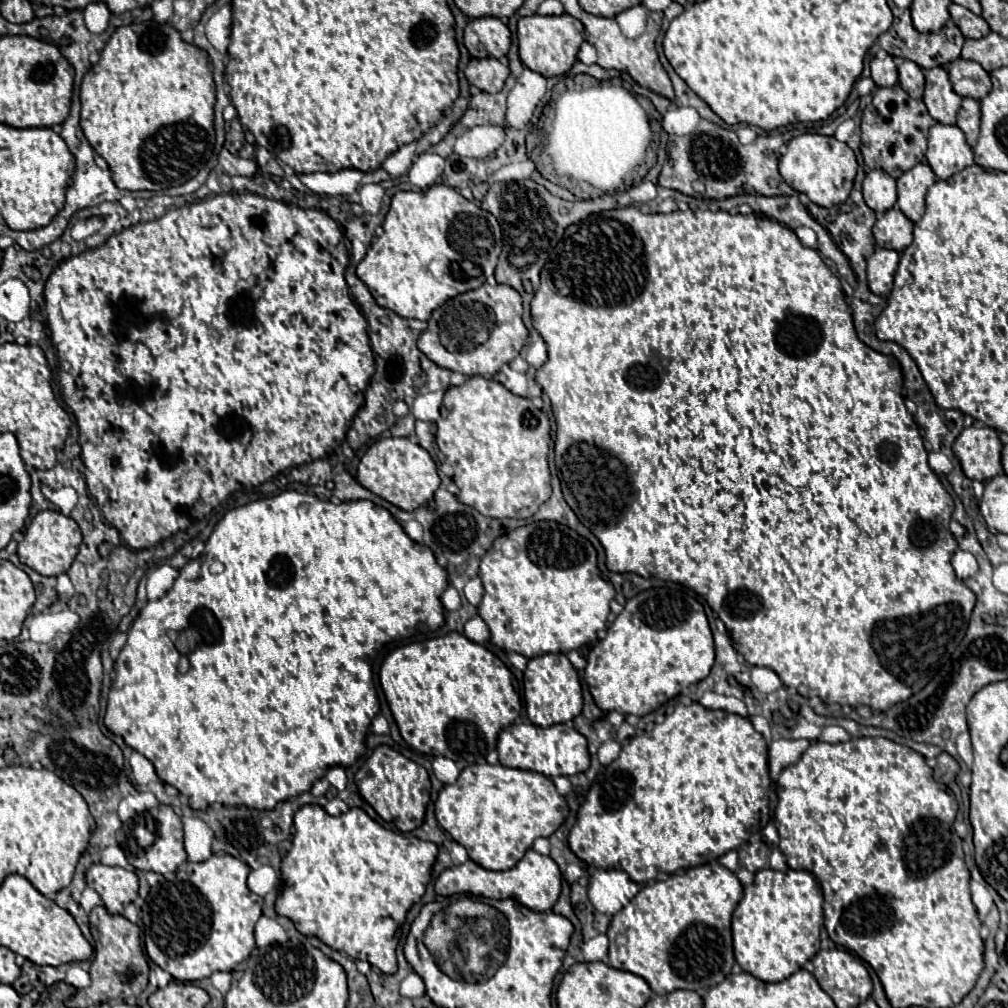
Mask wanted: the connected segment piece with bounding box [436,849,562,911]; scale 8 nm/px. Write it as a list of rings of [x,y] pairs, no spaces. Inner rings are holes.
[[[534,849],[526,851],[522,861],[508,871],[488,871],[468,859],[462,865],[442,871],[442,875],[436,881],[438,895],[472,893],[472,895],[490,897],[490,899],[516,899],[520,905],[524,905],[532,911],[550,911],[554,907],[554,903],[558,901],[560,891],[562,891],[562,873],[560,873],[558,865],[554,863],[552,857],[540,855]]]

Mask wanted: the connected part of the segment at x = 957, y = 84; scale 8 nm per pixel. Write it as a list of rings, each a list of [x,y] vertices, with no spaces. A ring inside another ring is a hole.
[[[956,59],[948,67],[948,75],[954,85],[954,91],[962,97],[972,97],[972,99],[980,101],[992,89],[988,71],[984,71],[982,65],[978,65],[976,61]]]

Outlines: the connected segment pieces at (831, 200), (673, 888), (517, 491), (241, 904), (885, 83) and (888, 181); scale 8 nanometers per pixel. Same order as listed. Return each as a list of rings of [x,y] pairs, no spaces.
[[[804,133],[790,139],[786,153],[780,157],[780,175],[784,177],[784,181],[798,193],[808,195],[810,201],[820,207],[834,207],[848,199],[856,169],[856,155],[846,143],[818,133]]]
[[[710,861],[698,867],[690,867],[678,873],[672,873],[664,881],[652,881],[638,891],[638,895],[612,917],[608,927],[610,951],[608,963],[616,969],[630,971],[648,981],[650,989],[656,995],[668,995],[676,989],[710,989],[722,983],[734,965],[732,953],[732,913],[742,899],[742,883],[736,873],[722,867],[718,861]]]
[[[468,377],[464,385],[450,387],[444,393],[444,405],[440,409],[440,419],[436,421],[436,445],[446,455],[454,467],[454,483],[460,487],[458,499],[472,505],[486,517],[514,517],[528,519],[538,507],[550,499],[550,469],[548,469],[548,449],[550,449],[550,419],[532,405],[530,399],[510,393],[502,383],[488,377]]]
[[[212,855],[206,861],[186,861],[172,875],[164,877],[150,893],[142,907],[144,945],[148,957],[168,971],[178,981],[198,981],[210,977],[214,971],[232,971],[238,963],[248,959],[254,943],[254,925],[262,915],[262,897],[246,887],[250,867],[232,855]]]
[[[886,55],[884,59],[872,59],[870,63],[872,69],[872,79],[876,85],[880,87],[894,87],[898,83],[898,71],[896,71],[896,63],[894,57]]]
[[[872,169],[864,177],[862,193],[870,209],[874,209],[876,213],[884,213],[896,203],[896,179],[892,179],[882,169]]]

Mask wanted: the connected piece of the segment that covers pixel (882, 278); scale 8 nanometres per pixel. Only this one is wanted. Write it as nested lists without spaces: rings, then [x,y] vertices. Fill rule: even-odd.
[[[876,249],[868,261],[868,285],[872,293],[888,297],[892,289],[892,279],[898,269],[900,255],[894,249]]]

